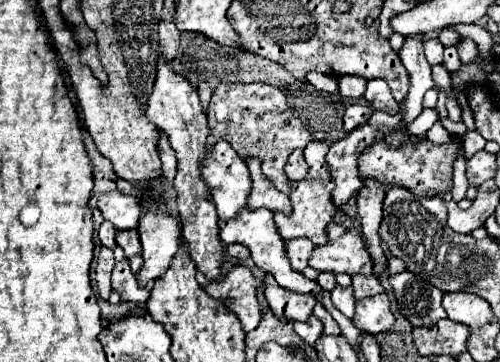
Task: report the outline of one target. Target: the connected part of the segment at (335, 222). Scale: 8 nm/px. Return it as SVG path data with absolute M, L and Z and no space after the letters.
M334 214L330 224L326 226L326 234L328 244L316 246L312 250L308 266L320 272L334 274L372 274L372 260L366 250L366 244L346 214Z

